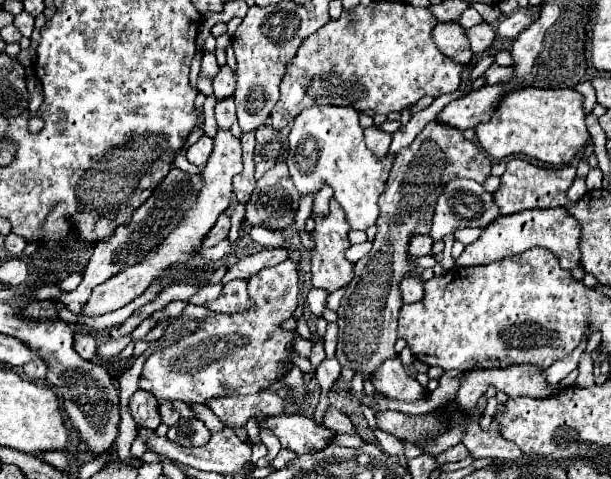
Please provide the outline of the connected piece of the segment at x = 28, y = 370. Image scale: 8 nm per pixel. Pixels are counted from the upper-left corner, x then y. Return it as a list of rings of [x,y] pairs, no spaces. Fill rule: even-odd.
[[[33,358],[31,362],[23,364],[23,372],[29,380],[43,380],[45,378],[45,364],[39,358]]]

